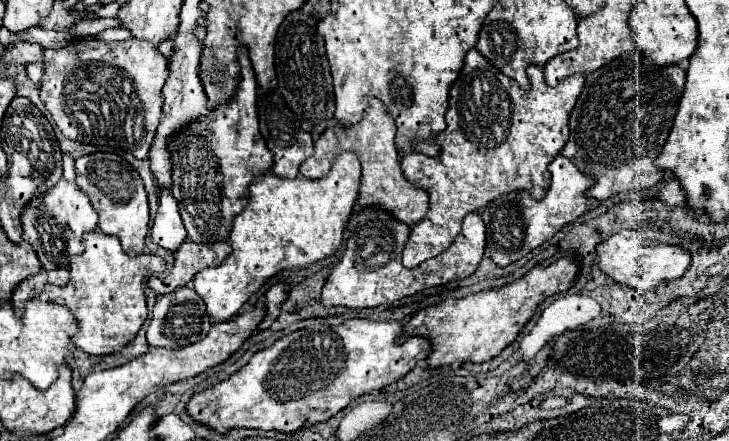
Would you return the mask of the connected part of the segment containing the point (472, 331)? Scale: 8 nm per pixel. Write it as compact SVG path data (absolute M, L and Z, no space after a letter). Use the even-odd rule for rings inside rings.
M561 256L557 260L547 260L535 266L521 280L479 294L471 294L465 298L447 298L437 306L421 310L403 322L403 332L407 336L423 336L431 342L431 354L427 356L427 368L449 366L457 360L461 362L487 362L495 358L503 348L507 348L523 330L523 326L531 320L537 306L553 296L567 292L577 276L579 266L569 256Z

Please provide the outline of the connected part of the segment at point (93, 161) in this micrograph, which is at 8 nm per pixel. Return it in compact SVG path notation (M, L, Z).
M95 152L77 158L75 172L77 188L87 192L95 212L99 214L99 230L103 234L117 236L129 256L139 256L143 252L149 230L149 202L139 174L117 154L107 152Z

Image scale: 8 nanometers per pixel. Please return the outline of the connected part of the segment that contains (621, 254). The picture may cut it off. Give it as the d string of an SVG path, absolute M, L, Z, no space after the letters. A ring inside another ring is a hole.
M621 230L613 234L611 238L603 240L597 246L597 256L599 256L599 268L603 274L611 276L615 282L629 286L641 294L657 288L659 284L681 278L691 262L691 256L685 248L653 242L647 236L643 236L641 230Z

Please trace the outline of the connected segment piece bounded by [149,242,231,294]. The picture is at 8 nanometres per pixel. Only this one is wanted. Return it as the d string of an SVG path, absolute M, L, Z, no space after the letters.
M185 242L175 254L175 264L169 276L161 280L149 280L149 288L155 294L171 294L187 286L187 282L191 282L199 270L209 266L219 266L229 256L229 252L231 252L231 246L225 242L219 242L213 246Z

